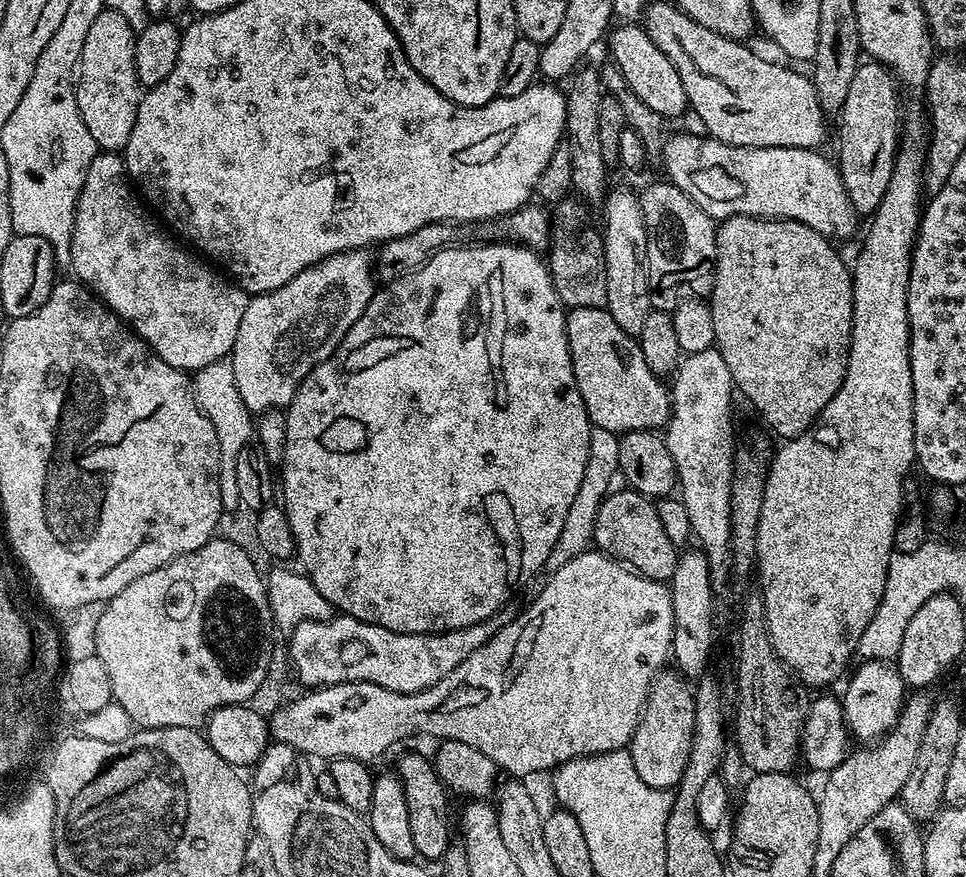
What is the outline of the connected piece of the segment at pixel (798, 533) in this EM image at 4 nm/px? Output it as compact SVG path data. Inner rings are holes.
M905 135L896 150L894 170L890 174L890 186L886 186L886 194L878 206L878 210L870 217L872 225L864 236L864 245L856 256L856 265L851 265L852 274L852 341L848 351L848 365L842 386L834 398L821 410L812 426L801 436L785 439L780 449L775 449L768 466L768 477L764 483L764 501L762 514L758 518L758 538L756 539L756 559L758 561L758 576L760 585L758 591L764 598L766 610L766 626L770 634L770 642L774 646L776 656L793 673L799 683L809 689L824 690L827 684L832 684L840 675L845 675L844 667L852 660L852 652L859 649L862 630L870 626L870 618L878 610L882 602L882 594L886 586L888 563L894 551L894 530L900 521L902 509L900 503L904 500L904 475L914 468L916 451L914 450L914 382L910 370L908 357L908 283L910 282L910 266L912 265L912 248L916 244L916 234L920 231L920 217L922 215L922 189L924 186L924 157L926 144L916 136Z

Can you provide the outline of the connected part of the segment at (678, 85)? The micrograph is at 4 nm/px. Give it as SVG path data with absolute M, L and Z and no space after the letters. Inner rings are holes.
M639 23L615 28L611 29L606 45L608 44L609 50L612 51L611 63L616 65L622 78L626 78L628 88L634 90L634 94L638 94L638 98L642 98L642 102L646 102L646 106L650 106L650 110L654 110L658 115L680 118L690 105L686 86L682 86L682 78L674 62L670 62L670 58L666 58L666 54L662 54L662 50L654 46L650 34Z

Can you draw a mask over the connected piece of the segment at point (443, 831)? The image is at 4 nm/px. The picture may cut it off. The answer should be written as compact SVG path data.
M408 752L394 765L394 771L402 782L402 790L406 790L406 810L410 812L410 834L414 838L416 856L439 861L454 840L454 808L452 812L448 805L449 793L436 773L435 763L420 752Z

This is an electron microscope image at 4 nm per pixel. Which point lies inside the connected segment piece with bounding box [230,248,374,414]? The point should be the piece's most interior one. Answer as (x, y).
(285, 333)

